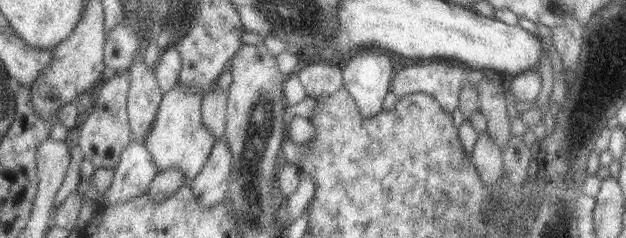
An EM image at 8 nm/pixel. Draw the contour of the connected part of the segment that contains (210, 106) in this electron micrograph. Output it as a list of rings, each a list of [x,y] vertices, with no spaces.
[[[213,86],[202,96],[200,104],[200,119],[206,131],[210,131],[215,138],[223,135],[225,119],[226,90]]]

